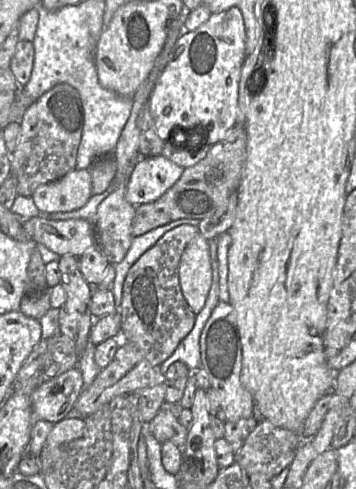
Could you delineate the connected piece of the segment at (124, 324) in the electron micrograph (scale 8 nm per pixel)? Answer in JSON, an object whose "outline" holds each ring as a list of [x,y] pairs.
{"outline":[[[180,225],[165,233],[129,269],[122,288],[118,312],[121,329],[118,338],[137,345],[152,365],[161,365],[189,334],[196,315],[183,297],[179,265],[187,244],[200,233],[199,228]]]}

